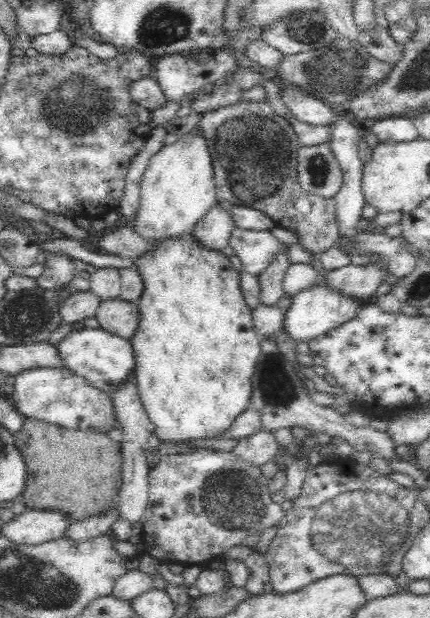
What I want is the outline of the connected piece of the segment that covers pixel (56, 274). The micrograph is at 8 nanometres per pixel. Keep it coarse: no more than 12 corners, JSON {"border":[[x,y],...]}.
{"border":[[49,253],[36,285],[62,289],[78,271],[89,268],[81,259]]}

